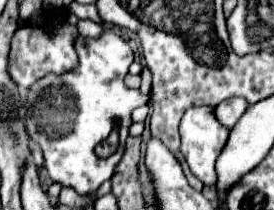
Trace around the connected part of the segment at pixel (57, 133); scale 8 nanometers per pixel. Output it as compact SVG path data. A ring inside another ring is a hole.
M106 31L98 39L78 37L76 51L80 65L74 73L46 75L30 87L26 99L26 129L44 153L44 165L52 181L62 187L72 187L78 193L90 193L114 175L116 165L124 155L124 141L128 137L128 127L132 125L130 115L136 107L144 105L148 97L136 89L128 89L124 83L134 55L120 35ZM116 121L120 121L120 147L108 159L98 159L94 147L112 133ZM62 125L68 125L68 133L60 131Z

